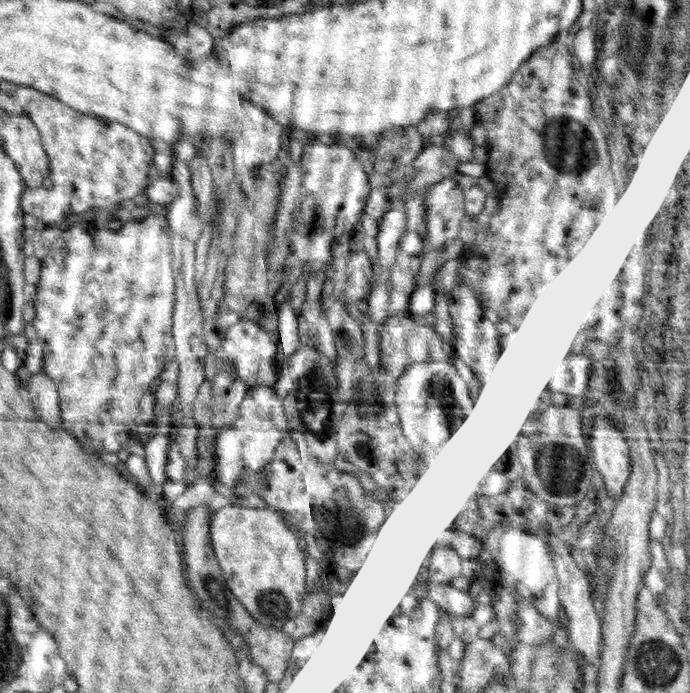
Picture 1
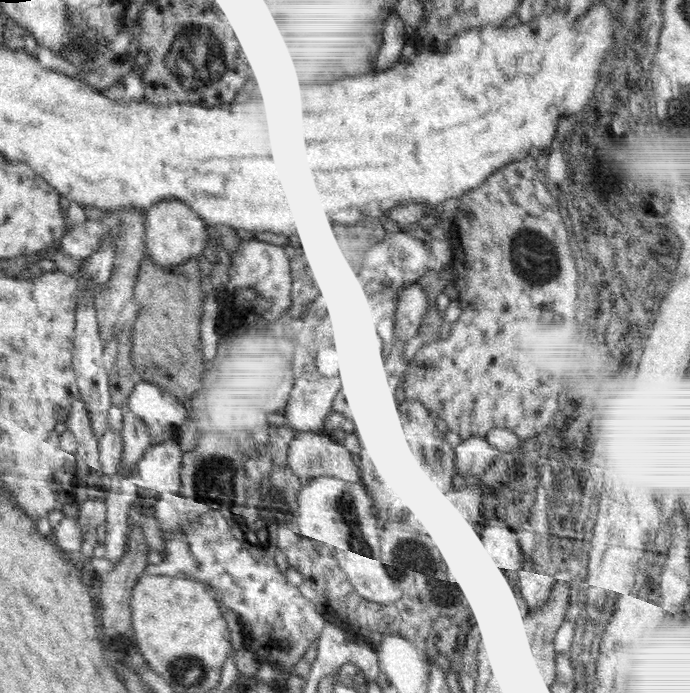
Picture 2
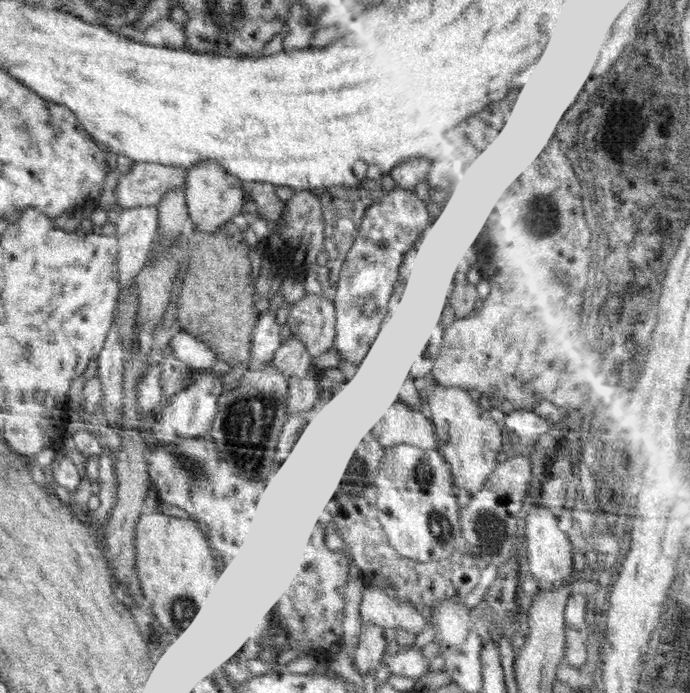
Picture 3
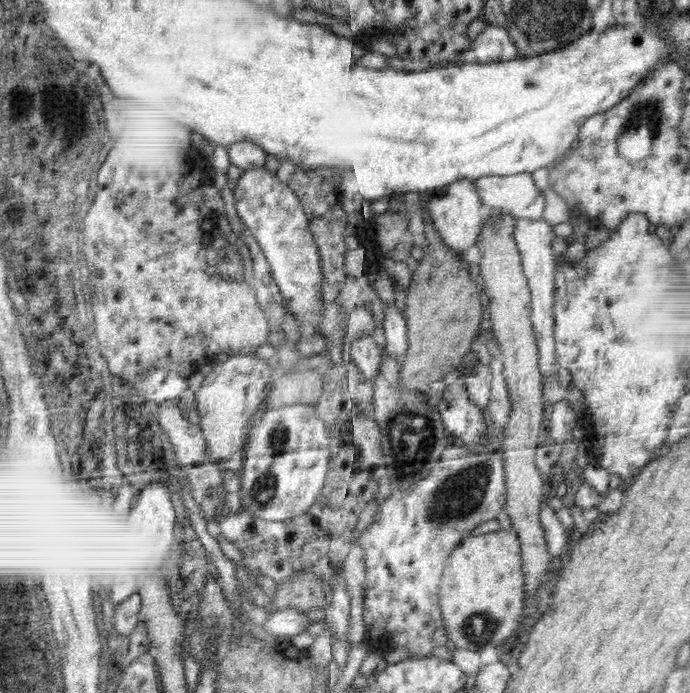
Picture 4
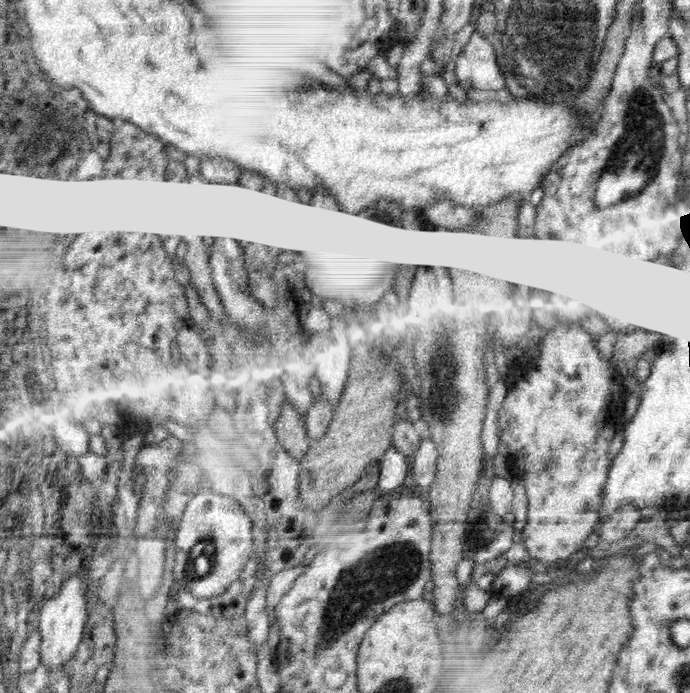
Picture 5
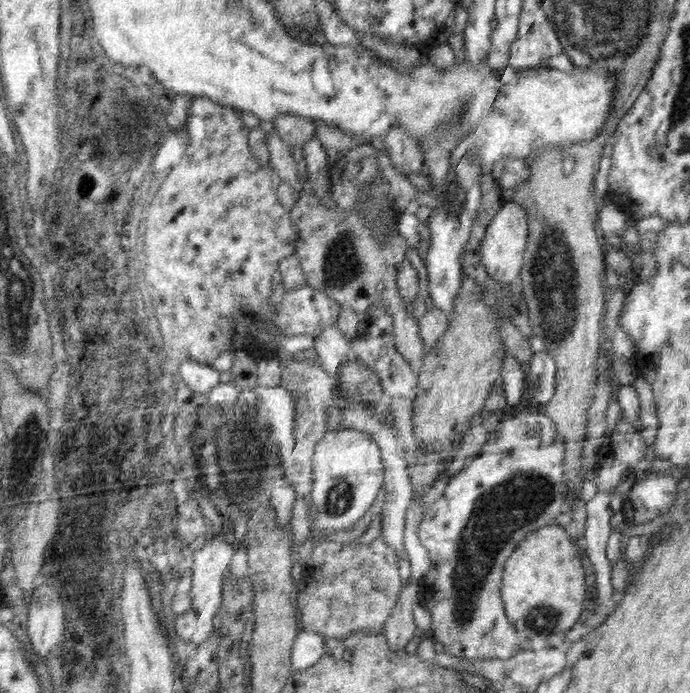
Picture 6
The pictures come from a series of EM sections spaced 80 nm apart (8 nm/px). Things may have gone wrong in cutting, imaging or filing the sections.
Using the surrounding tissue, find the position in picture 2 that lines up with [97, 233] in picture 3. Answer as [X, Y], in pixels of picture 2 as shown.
[51, 282]

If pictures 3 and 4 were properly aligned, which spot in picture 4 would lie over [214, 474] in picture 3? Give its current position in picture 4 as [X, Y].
[442, 492]

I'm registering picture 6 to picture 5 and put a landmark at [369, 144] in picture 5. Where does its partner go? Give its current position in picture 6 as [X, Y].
[448, 98]

